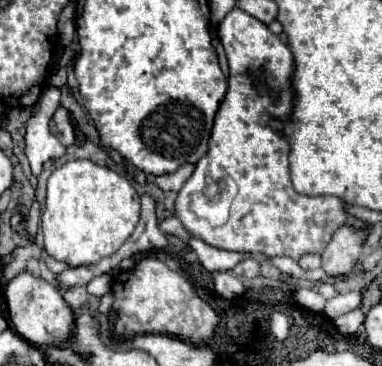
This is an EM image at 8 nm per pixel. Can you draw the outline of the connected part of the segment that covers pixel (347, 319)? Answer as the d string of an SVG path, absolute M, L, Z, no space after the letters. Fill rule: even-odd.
M355 310L355 312L349 312L349 314L343 314L335 320L337 324L337 330L345 336L355 336L357 334L357 328L359 324L365 319L364 314L361 314L361 310Z

